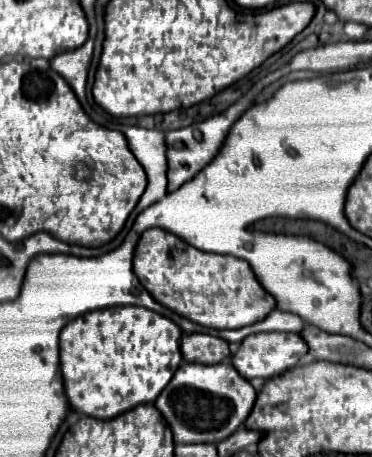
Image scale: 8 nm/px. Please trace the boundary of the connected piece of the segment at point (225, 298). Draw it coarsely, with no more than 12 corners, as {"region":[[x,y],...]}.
{"region":[[160,228],[134,274],[156,302],[214,330],[276,308],[246,260]]}

